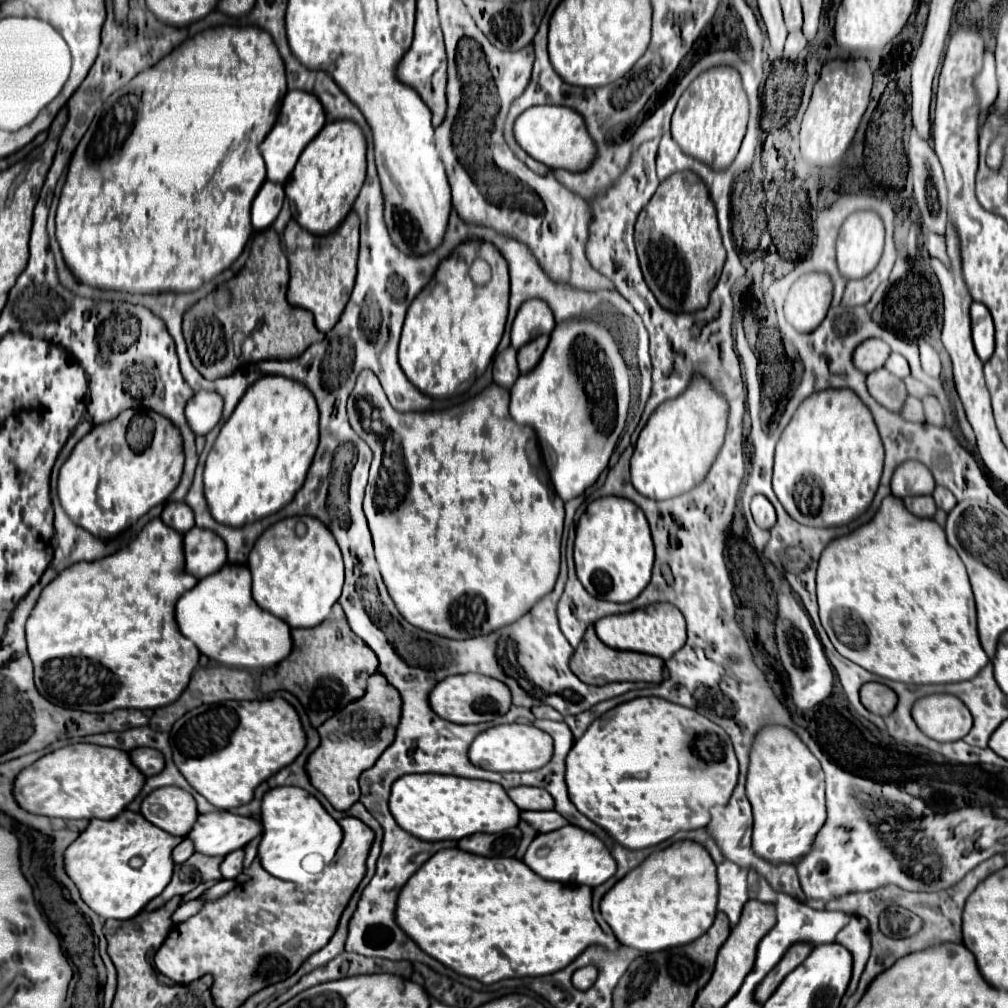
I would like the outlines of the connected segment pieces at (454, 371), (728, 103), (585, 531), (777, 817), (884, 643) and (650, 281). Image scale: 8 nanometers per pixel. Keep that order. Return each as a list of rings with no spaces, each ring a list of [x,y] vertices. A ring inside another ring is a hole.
[[[473,238],[467,242],[461,242],[437,268],[433,280],[421,290],[421,294],[411,302],[407,310],[407,318],[403,324],[401,344],[399,344],[399,364],[409,378],[409,382],[419,388],[423,394],[431,398],[461,394],[473,386],[473,382],[485,372],[485,368],[491,364],[493,354],[501,342],[505,320],[507,320],[507,308],[509,308],[509,268],[507,260],[501,256],[501,252],[485,240]],[[475,256],[483,258],[491,266],[491,280],[485,286],[473,284],[469,278],[469,266],[475,260]]]
[[[715,66],[699,74],[679,98],[671,120],[671,134],[687,156],[701,160],[713,170],[723,170],[739,152],[747,130],[747,116],[749,102],[739,72],[731,66]]]
[[[603,496],[581,514],[575,538],[575,568],[589,594],[609,602],[637,598],[651,580],[653,540],[643,510],[625,498]]]
[[[765,724],[749,754],[747,798],[753,806],[753,850],[757,856],[781,864],[797,864],[825,822],[825,782],[819,760],[787,726]]]
[[[887,496],[883,498],[881,508],[877,510],[875,518],[857,528],[855,532],[833,540],[821,554],[821,562],[817,568],[817,600],[819,600],[819,616],[821,616],[821,624],[829,636],[829,640],[833,642],[833,646],[837,648],[837,652],[841,652],[841,656],[849,658],[851,662],[863,666],[865,670],[879,674],[883,678],[889,680],[897,680],[897,682],[905,682],[905,684],[947,684],[947,682],[963,682],[967,678],[977,676],[987,662],[991,662],[993,658],[987,658],[985,650],[979,644],[979,636],[977,636],[977,614],[975,614],[975,600],[973,600],[973,592],[971,592],[971,584],[967,578],[967,570],[961,562],[961,558],[957,558],[957,552],[953,550],[953,546],[949,546],[947,538],[945,538],[945,530],[935,522],[935,520],[925,520],[925,518],[917,518],[913,516],[903,500],[899,500],[897,496]]]
[[[677,172],[659,184],[649,204],[639,212],[635,224],[635,246],[643,278],[663,308],[671,312],[695,312],[707,306],[709,294],[715,288],[725,264],[725,248],[721,242],[715,204],[705,182],[695,172]]]

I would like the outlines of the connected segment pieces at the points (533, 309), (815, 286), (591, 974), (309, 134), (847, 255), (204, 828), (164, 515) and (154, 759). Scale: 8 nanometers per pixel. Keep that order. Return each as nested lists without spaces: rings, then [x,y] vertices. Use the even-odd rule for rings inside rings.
[[[537,298],[527,300],[527,302],[523,302],[523,306],[519,308],[519,312],[515,316],[515,322],[511,328],[511,346],[515,350],[519,350],[533,338],[551,334],[553,328],[555,328],[555,318],[553,318],[553,312],[547,306],[547,302],[537,300]]]
[[[823,272],[803,274],[789,290],[785,316],[799,332],[813,332],[825,318],[833,296],[833,282]]]
[[[587,966],[583,970],[577,970],[573,974],[573,986],[577,990],[589,990],[589,986],[593,986],[593,982],[597,980],[597,966]]]
[[[303,90],[287,92],[287,96],[283,98],[283,104],[281,104],[281,114],[279,114],[273,130],[267,134],[267,138],[261,144],[261,154],[267,164],[267,180],[285,184],[289,174],[295,168],[299,154],[319,134],[319,130],[323,126],[325,126],[325,110],[313,94],[303,92]]]
[[[873,210],[853,212],[843,222],[839,240],[837,240],[837,264],[839,264],[841,274],[847,280],[865,278],[877,266],[877,262],[883,254],[883,238],[885,238],[885,228],[883,228],[883,220],[877,212],[873,212]]]
[[[227,810],[201,814],[189,832],[195,850],[207,856],[227,856],[237,848],[245,848],[259,836],[263,824],[249,816],[237,816]]]
[[[167,502],[161,512],[161,520],[181,534],[185,534],[187,530],[191,530],[195,526],[193,510],[189,510],[189,506],[185,502]]]
[[[137,748],[137,750],[131,750],[131,760],[133,760],[133,764],[145,776],[155,776],[165,766],[163,754],[159,750],[155,750],[155,748]]]

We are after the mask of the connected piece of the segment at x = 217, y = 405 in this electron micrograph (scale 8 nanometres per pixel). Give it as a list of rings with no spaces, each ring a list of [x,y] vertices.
[[[199,390],[185,408],[187,422],[195,434],[207,434],[221,420],[223,398],[211,390]]]

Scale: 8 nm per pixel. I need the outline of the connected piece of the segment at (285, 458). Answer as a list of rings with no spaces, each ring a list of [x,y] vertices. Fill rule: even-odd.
[[[283,376],[259,378],[223,424],[205,462],[205,498],[211,516],[227,526],[245,526],[279,512],[303,486],[319,444],[319,410],[301,382]]]

